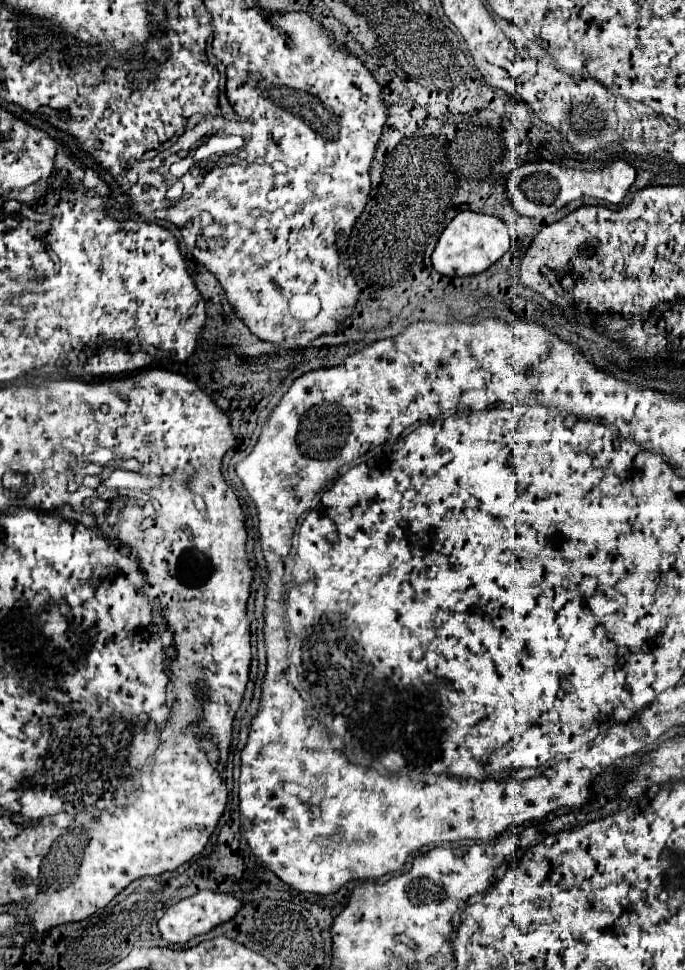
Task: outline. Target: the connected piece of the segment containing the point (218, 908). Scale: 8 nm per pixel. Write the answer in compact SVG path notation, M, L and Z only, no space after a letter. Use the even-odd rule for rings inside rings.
M201 890L201 892L193 894L191 898L185 898L185 900L173 904L163 914L163 918L157 922L157 926L159 926L159 932L161 932L163 940L167 940L171 944L183 944L183 942L191 940L193 936L205 934L211 928L231 920L237 914L239 908L241 908L241 902L231 894L219 894L219 892L211 892L211 890Z

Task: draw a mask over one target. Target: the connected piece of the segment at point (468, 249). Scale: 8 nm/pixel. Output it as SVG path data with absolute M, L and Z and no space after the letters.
M459 212L451 224L445 228L435 252L431 256L433 268L445 276L473 276L485 272L503 254L509 252L509 228L497 216L487 216L479 212Z

